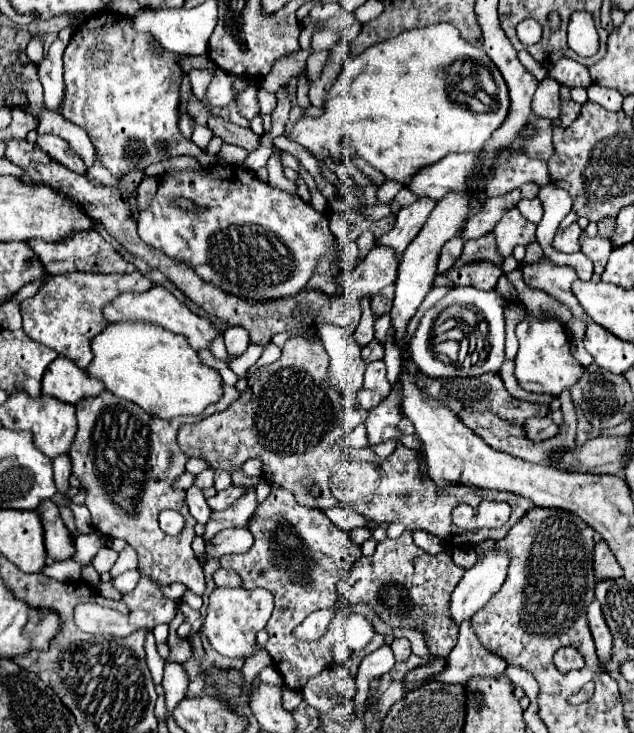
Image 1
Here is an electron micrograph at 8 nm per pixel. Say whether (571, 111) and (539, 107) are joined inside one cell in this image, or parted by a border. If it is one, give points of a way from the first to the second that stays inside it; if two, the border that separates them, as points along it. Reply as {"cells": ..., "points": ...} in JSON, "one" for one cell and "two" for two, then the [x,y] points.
{"cells":"two","points":[[560,121],[560,90],[563,86]]}

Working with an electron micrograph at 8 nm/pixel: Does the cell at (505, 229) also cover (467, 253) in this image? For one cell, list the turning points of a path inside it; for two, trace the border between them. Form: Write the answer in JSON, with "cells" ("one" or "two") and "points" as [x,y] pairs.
{"cells":"two","points":[[493,232],[496,235],[498,252],[500,252],[500,254],[505,259]]}

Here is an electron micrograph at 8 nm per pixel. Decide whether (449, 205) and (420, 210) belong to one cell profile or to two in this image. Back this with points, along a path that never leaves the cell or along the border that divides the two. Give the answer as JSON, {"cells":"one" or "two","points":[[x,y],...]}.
{"cells":"two","points":[[401,255],[410,245],[410,242],[420,233],[422,226],[424,226],[428,216],[430,216],[430,212],[436,207],[437,199]]}

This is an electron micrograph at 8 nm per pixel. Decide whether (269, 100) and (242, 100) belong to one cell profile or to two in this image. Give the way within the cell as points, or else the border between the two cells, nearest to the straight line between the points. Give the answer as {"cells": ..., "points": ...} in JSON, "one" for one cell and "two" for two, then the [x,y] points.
{"cells":"two","points":[[259,89],[257,93],[257,99],[259,101],[259,106],[261,110],[260,113]]}

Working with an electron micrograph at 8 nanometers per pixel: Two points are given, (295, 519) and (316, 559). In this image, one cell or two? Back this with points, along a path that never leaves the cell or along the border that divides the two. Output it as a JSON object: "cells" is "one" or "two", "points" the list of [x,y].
{"cells":"one","points":[[302,513]]}

